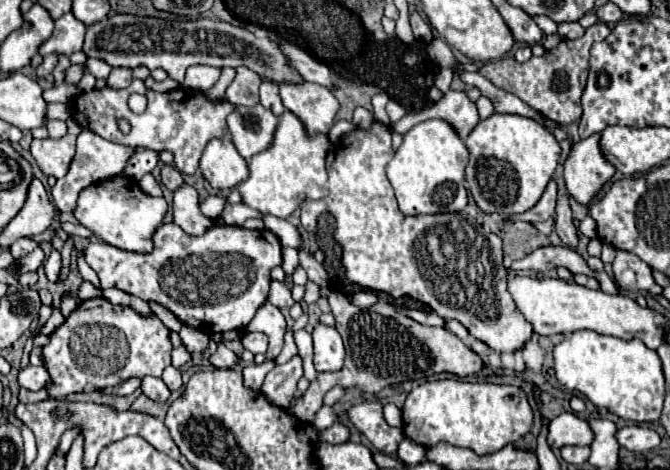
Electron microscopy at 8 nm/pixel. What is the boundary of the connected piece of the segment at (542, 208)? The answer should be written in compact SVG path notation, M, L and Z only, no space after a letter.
M551 180L551 182L547 184L541 200L539 200L531 210L527 210L525 214L513 216L513 218L527 220L527 222L531 222L531 224L543 222L543 220L549 220L549 218L555 214L555 206L557 206L557 182Z

